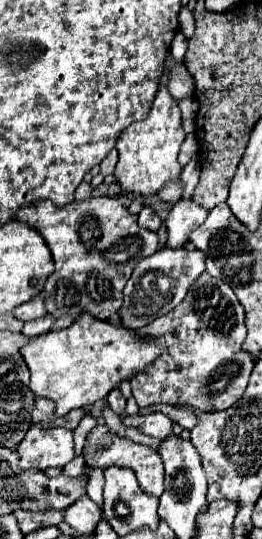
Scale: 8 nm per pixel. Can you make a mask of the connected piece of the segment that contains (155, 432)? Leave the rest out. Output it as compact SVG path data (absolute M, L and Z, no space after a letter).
M149 413L149 415L139 415L139 417L123 417L123 423L129 427L139 429L145 435L163 439L171 433L171 419L163 413Z

